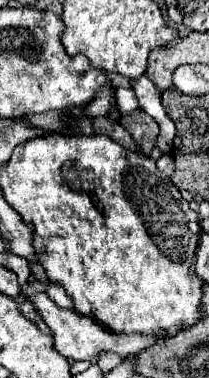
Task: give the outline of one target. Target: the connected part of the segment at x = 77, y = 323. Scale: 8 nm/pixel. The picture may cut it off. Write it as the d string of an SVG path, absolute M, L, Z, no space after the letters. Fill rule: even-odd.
M33 293L33 295L25 295L23 297L27 301L33 303L35 311L41 315L41 319L47 323L47 327L51 329L51 335L55 339L55 347L57 351L65 357L65 359L73 359L73 361L83 361L83 359L93 359L97 357L101 351L113 351L121 357L125 355L135 355L137 351L143 351L147 347L151 347L153 343L157 343L157 339L153 337L145 337L145 335L117 335L117 333L109 333L103 331L103 327L99 323L95 323L91 317L77 313L75 309L63 309L57 307L55 301L49 299L47 293Z

